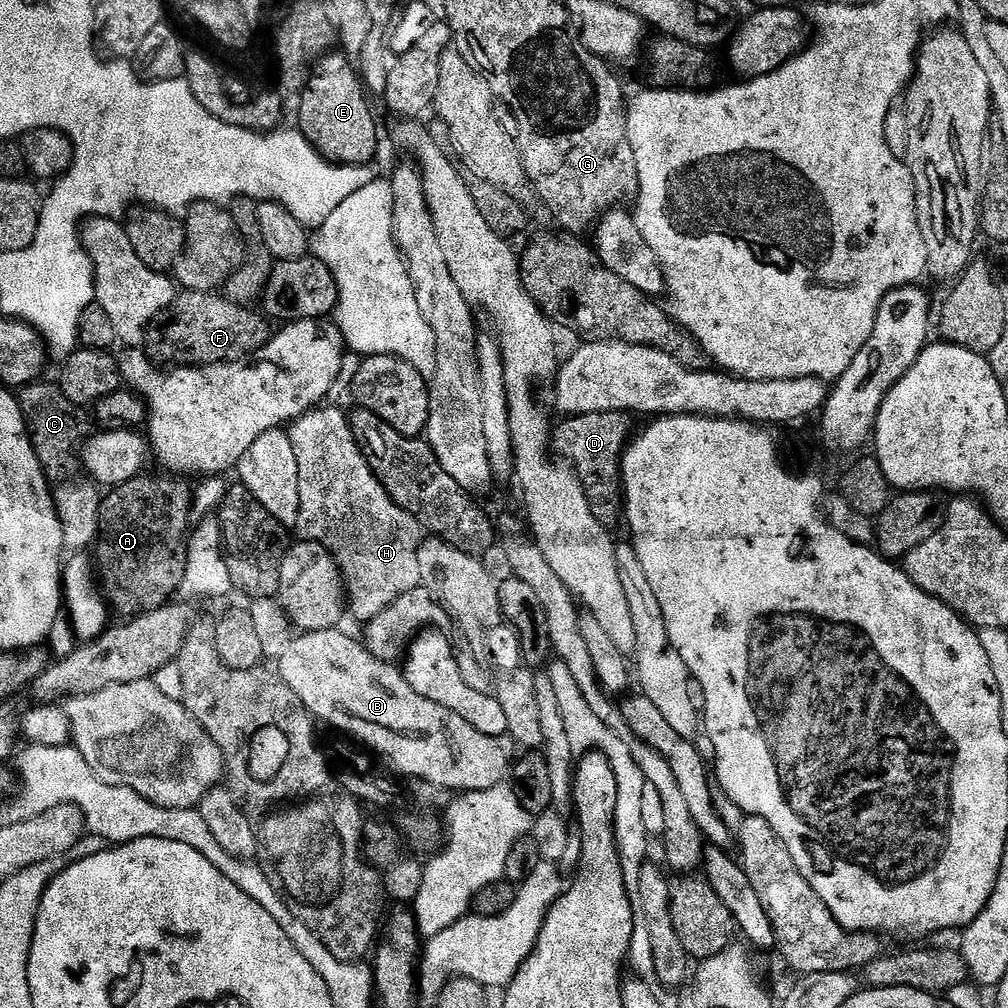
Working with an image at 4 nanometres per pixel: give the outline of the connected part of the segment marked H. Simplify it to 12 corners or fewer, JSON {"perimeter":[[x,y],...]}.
{"perimeter":[[347,413],[288,430],[297,537],[331,553],[347,617],[420,587],[422,527],[377,480]]}

